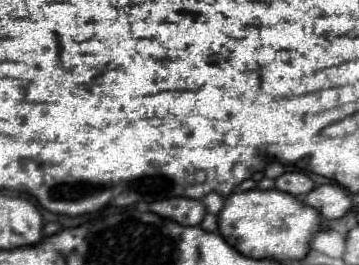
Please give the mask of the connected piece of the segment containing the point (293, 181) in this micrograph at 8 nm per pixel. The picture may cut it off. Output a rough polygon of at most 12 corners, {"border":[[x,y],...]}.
{"border":[[286,171],[274,179],[276,189],[306,195],[314,189],[312,179],[300,171]]}

